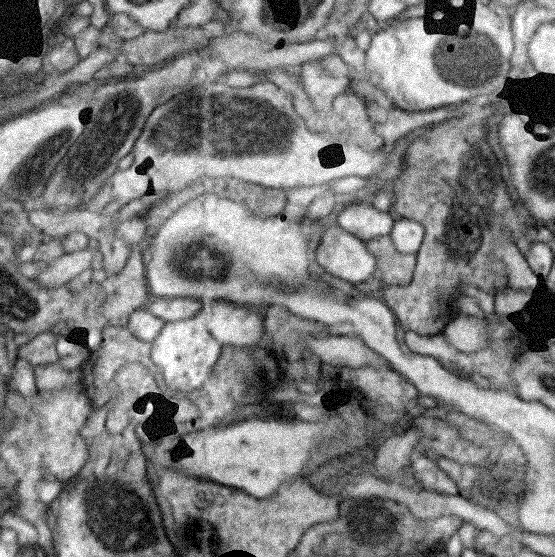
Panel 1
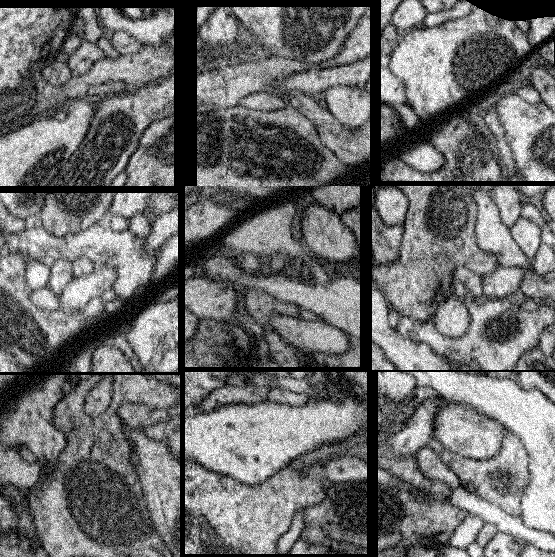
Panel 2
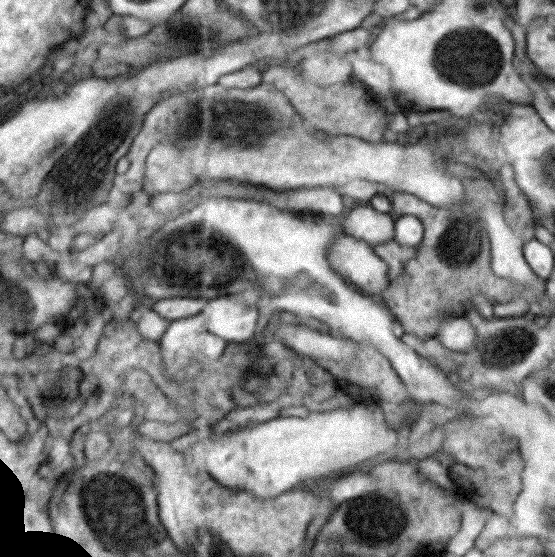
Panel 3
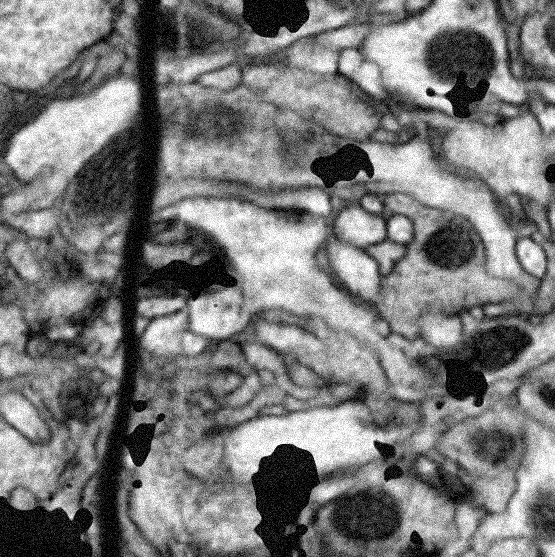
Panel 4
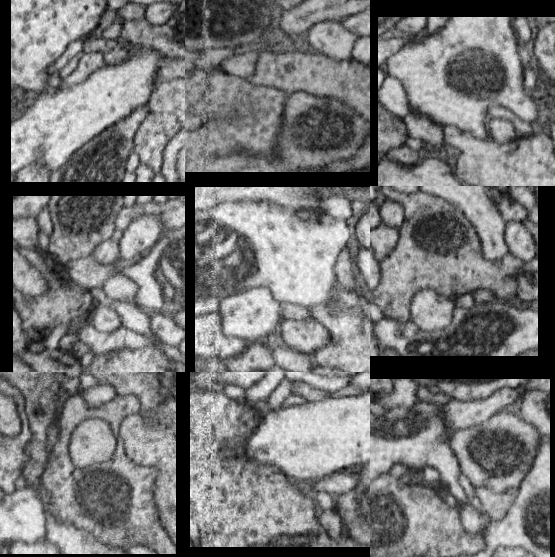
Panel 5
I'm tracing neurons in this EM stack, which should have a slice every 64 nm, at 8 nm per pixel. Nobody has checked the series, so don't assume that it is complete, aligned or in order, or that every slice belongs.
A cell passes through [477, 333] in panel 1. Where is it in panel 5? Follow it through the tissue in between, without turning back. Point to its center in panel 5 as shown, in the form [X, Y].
[429, 311]

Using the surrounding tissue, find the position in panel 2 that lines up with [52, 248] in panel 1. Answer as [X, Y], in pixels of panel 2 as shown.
[57, 273]

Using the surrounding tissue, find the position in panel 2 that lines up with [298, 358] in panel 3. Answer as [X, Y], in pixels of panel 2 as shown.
[279, 342]

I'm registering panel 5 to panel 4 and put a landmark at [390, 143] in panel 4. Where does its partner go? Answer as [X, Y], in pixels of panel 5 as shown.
[407, 160]

